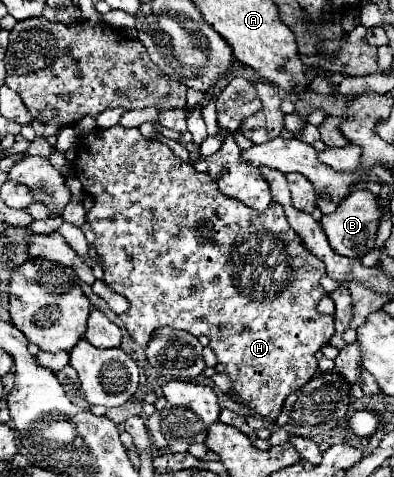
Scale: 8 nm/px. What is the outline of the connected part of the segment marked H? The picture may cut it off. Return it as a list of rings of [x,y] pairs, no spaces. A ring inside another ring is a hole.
[[[111,126],[107,130],[103,128],[95,128],[89,134],[81,136],[77,146],[75,146],[75,160],[73,160],[73,172],[75,176],[81,180],[83,190],[87,194],[91,194],[93,198],[93,208],[87,212],[87,222],[91,224],[93,232],[95,232],[95,248],[99,258],[103,260],[103,282],[117,294],[123,294],[129,302],[131,308],[123,314],[119,314],[119,320],[125,324],[129,336],[133,338],[133,342],[137,342],[139,346],[147,346],[149,336],[161,328],[161,326],[171,326],[171,328],[179,328],[185,330],[189,334],[201,336],[205,334],[211,342],[209,346],[215,350],[217,354],[217,372],[225,372],[229,374],[231,382],[233,382],[233,390],[235,394],[257,414],[261,416],[269,416],[273,412],[279,412],[283,400],[287,398],[287,394],[295,392],[299,386],[303,386],[315,372],[317,372],[317,358],[315,352],[325,346],[333,332],[335,332],[335,320],[333,314],[321,314],[317,310],[317,304],[323,296],[329,296],[323,286],[321,286],[321,278],[325,276],[325,264],[323,260],[319,260],[315,254],[311,254],[301,236],[289,226],[285,212],[281,208],[281,204],[273,202],[267,210],[257,212],[247,208],[243,202],[235,200],[235,198],[227,198],[225,194],[219,192],[219,188],[215,186],[215,182],[201,172],[195,172],[189,164],[181,162],[167,144],[155,142],[155,140],[147,140],[143,138],[143,134],[139,132],[139,128],[123,128],[123,126]]]

